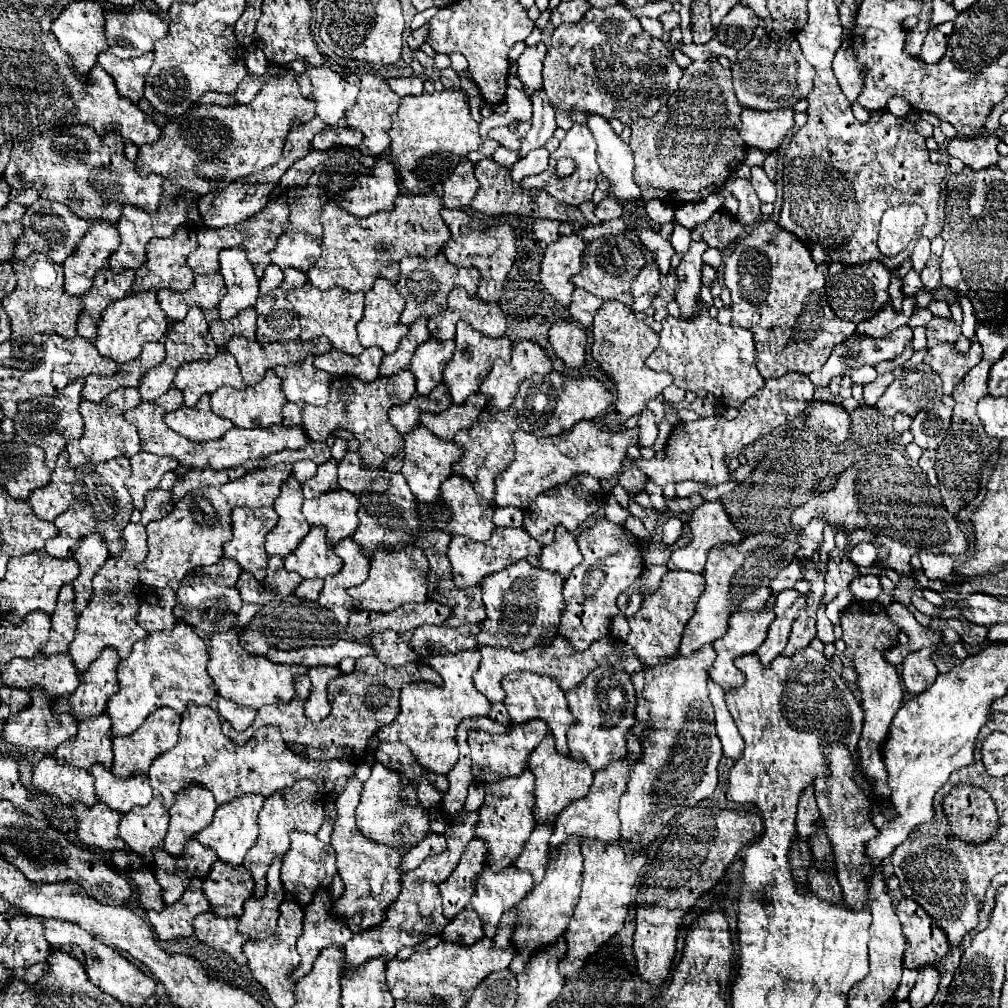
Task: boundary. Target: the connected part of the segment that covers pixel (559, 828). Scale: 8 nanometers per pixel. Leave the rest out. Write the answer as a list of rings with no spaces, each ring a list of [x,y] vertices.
[[[635,724],[627,734],[627,756],[617,760],[617,764],[609,764],[609,768],[595,772],[595,780],[589,788],[589,796],[585,800],[577,800],[575,804],[569,804],[561,816],[557,816],[555,822],[555,832],[549,840],[551,848],[557,848],[567,834],[579,834],[579,836],[595,836],[601,838],[603,842],[611,842],[619,838],[619,820],[617,820],[617,808],[619,808],[619,798],[625,794],[625,784],[629,782],[629,768],[633,768],[633,760],[637,760],[637,752],[641,752],[641,746],[637,744],[637,736],[641,734],[643,724]]]

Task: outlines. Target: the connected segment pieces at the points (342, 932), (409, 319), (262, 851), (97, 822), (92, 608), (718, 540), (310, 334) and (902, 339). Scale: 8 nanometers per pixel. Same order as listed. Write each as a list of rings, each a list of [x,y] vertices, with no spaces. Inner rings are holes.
[[[319,888],[309,906],[303,908],[303,912],[303,934],[297,940],[301,964],[291,974],[293,982],[303,978],[311,970],[315,958],[323,948],[333,944],[343,946],[353,936],[349,926],[343,920],[337,920],[337,916],[333,916],[333,900],[329,896],[329,888]]]
[[[439,252],[437,256],[431,256],[431,258],[405,256],[405,260],[401,260],[401,274],[399,274],[399,280],[397,280],[397,288],[399,288],[401,296],[405,298],[405,310],[401,314],[401,322],[403,324],[413,324],[419,316],[431,318],[435,314],[445,312],[449,292],[455,286],[465,286],[469,296],[473,296],[477,292],[479,278],[481,276],[479,276],[477,268],[455,266],[447,260],[447,256],[443,252]]]
[[[299,780],[292,787],[283,788],[281,792],[275,792],[273,796],[265,798],[265,804],[259,812],[259,838],[253,844],[253,848],[247,852],[243,866],[251,872],[253,880],[255,880],[255,896],[263,896],[265,894],[265,874],[267,868],[273,864],[275,856],[283,856],[289,850],[289,832],[291,830],[303,830],[303,832],[311,832],[315,834],[321,826],[321,818],[325,812],[326,796],[319,794],[316,784],[312,780]],[[323,802],[323,808],[319,808],[319,804]]]
[[[79,804],[77,812],[77,836],[83,844],[95,846],[101,850],[129,850],[127,844],[119,838],[117,828],[121,814],[113,812],[107,804],[93,804],[93,808],[85,808]]]
[[[141,522],[127,524],[123,528],[123,550],[121,556],[109,556],[101,570],[93,578],[93,598],[89,600],[87,608],[77,618],[75,640],[69,646],[69,654],[79,672],[85,672],[89,664],[101,654],[105,646],[117,648],[121,658],[127,658],[133,644],[147,636],[145,630],[139,630],[135,618],[139,608],[139,576],[137,564],[143,562],[147,556],[147,536],[145,526]]]
[[[719,500],[705,502],[699,508],[695,508],[689,526],[693,530],[693,538],[685,548],[675,550],[671,554],[667,562],[669,570],[701,572],[705,568],[707,554],[713,546],[743,540],[741,530],[737,530],[725,506]]]
[[[305,284],[301,288],[295,288],[289,292],[287,298],[295,312],[299,314],[301,322],[301,340],[313,340],[319,336],[327,336],[333,344],[333,348],[347,352],[351,356],[359,356],[363,352],[361,342],[357,340],[357,324],[363,316],[363,302],[365,294],[363,292],[347,292],[343,288],[331,288],[331,290],[317,290],[311,284]]]
[[[903,326],[903,328],[897,328],[893,332],[889,332],[887,336],[883,338],[873,338],[873,336],[857,336],[857,332],[853,336],[849,336],[849,340],[845,340],[845,344],[837,344],[837,348],[833,348],[827,364],[823,364],[823,368],[811,372],[809,378],[815,386],[827,386],[831,382],[833,376],[847,376],[849,370],[857,370],[861,366],[877,366],[879,362],[883,360],[893,360],[897,358],[905,346],[911,342],[913,338],[913,332],[909,326]]]

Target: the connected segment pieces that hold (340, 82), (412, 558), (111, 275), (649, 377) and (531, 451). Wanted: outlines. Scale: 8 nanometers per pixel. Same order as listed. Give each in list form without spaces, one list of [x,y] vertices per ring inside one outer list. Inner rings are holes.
[[[307,66],[307,72],[313,84],[317,116],[327,126],[335,126],[345,116],[345,110],[357,100],[359,88],[327,66]]]
[[[409,544],[409,548],[397,548],[393,552],[389,552],[387,548],[379,548],[371,558],[369,578],[359,586],[349,588],[347,594],[353,598],[353,604],[359,610],[391,612],[407,602],[427,600],[427,574],[429,574],[429,562],[423,556],[421,548],[417,548],[415,544]]]
[[[101,268],[93,280],[93,288],[89,288],[83,300],[83,310],[77,318],[77,332],[87,340],[95,340],[97,336],[97,320],[105,306],[113,300],[125,298],[131,294],[135,272],[111,272],[111,268]]]
[[[607,300],[601,304],[593,322],[593,340],[595,342],[591,346],[591,356],[613,378],[617,386],[615,408],[613,412],[603,416],[603,424],[615,428],[625,424],[631,416],[641,414],[645,410],[645,404],[661,396],[661,392],[673,382],[673,376],[669,376],[669,372],[653,372],[651,368],[645,366],[645,358],[659,344],[659,334],[653,332],[645,322],[637,320],[633,316],[633,310],[621,302]]]
[[[581,420],[577,428],[563,432],[563,436],[533,436],[529,432],[517,430],[513,434],[515,444],[515,460],[513,464],[495,480],[495,504],[497,506],[519,506],[527,508],[537,494],[543,490],[555,488],[563,484],[573,474],[591,474],[597,480],[609,480],[621,468],[621,460],[627,454],[629,446],[637,446],[637,426],[623,430],[609,430],[605,426],[597,426],[591,420]]]

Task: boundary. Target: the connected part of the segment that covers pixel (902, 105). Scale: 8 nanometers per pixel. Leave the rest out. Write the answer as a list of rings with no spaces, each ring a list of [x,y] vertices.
[[[895,96],[895,98],[889,100],[887,110],[889,110],[893,116],[903,118],[903,116],[907,116],[907,110],[911,110],[911,104],[909,104],[905,98],[897,98],[897,96]]]

